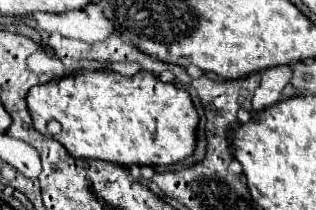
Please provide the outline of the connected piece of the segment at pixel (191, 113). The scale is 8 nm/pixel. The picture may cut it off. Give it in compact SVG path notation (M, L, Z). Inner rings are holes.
M79 70L71 76L33 86L27 94L27 104L33 116L33 124L41 134L47 134L47 124L51 120L57 120L61 124L57 142L61 142L73 158L95 158L95 160L105 160L121 166L131 166L131 164L169 166L185 160L195 152L199 114L189 94L173 84L161 82L151 72L121 76L109 70L103 70L103 72Z

